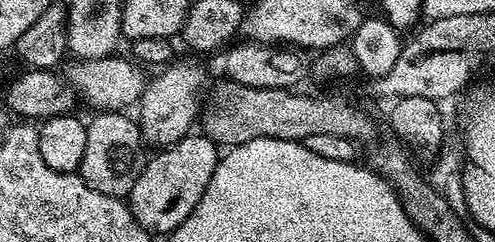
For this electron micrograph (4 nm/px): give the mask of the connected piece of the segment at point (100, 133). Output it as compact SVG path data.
M105 111L92 114L92 116L87 123L85 157L81 157L81 165L77 174L85 181L85 185L89 185L89 189L114 199L123 199L133 189L137 177L141 177L141 169L147 164L149 158L148 152L145 150L143 134L139 132L138 122L132 116L130 119L130 114Z

